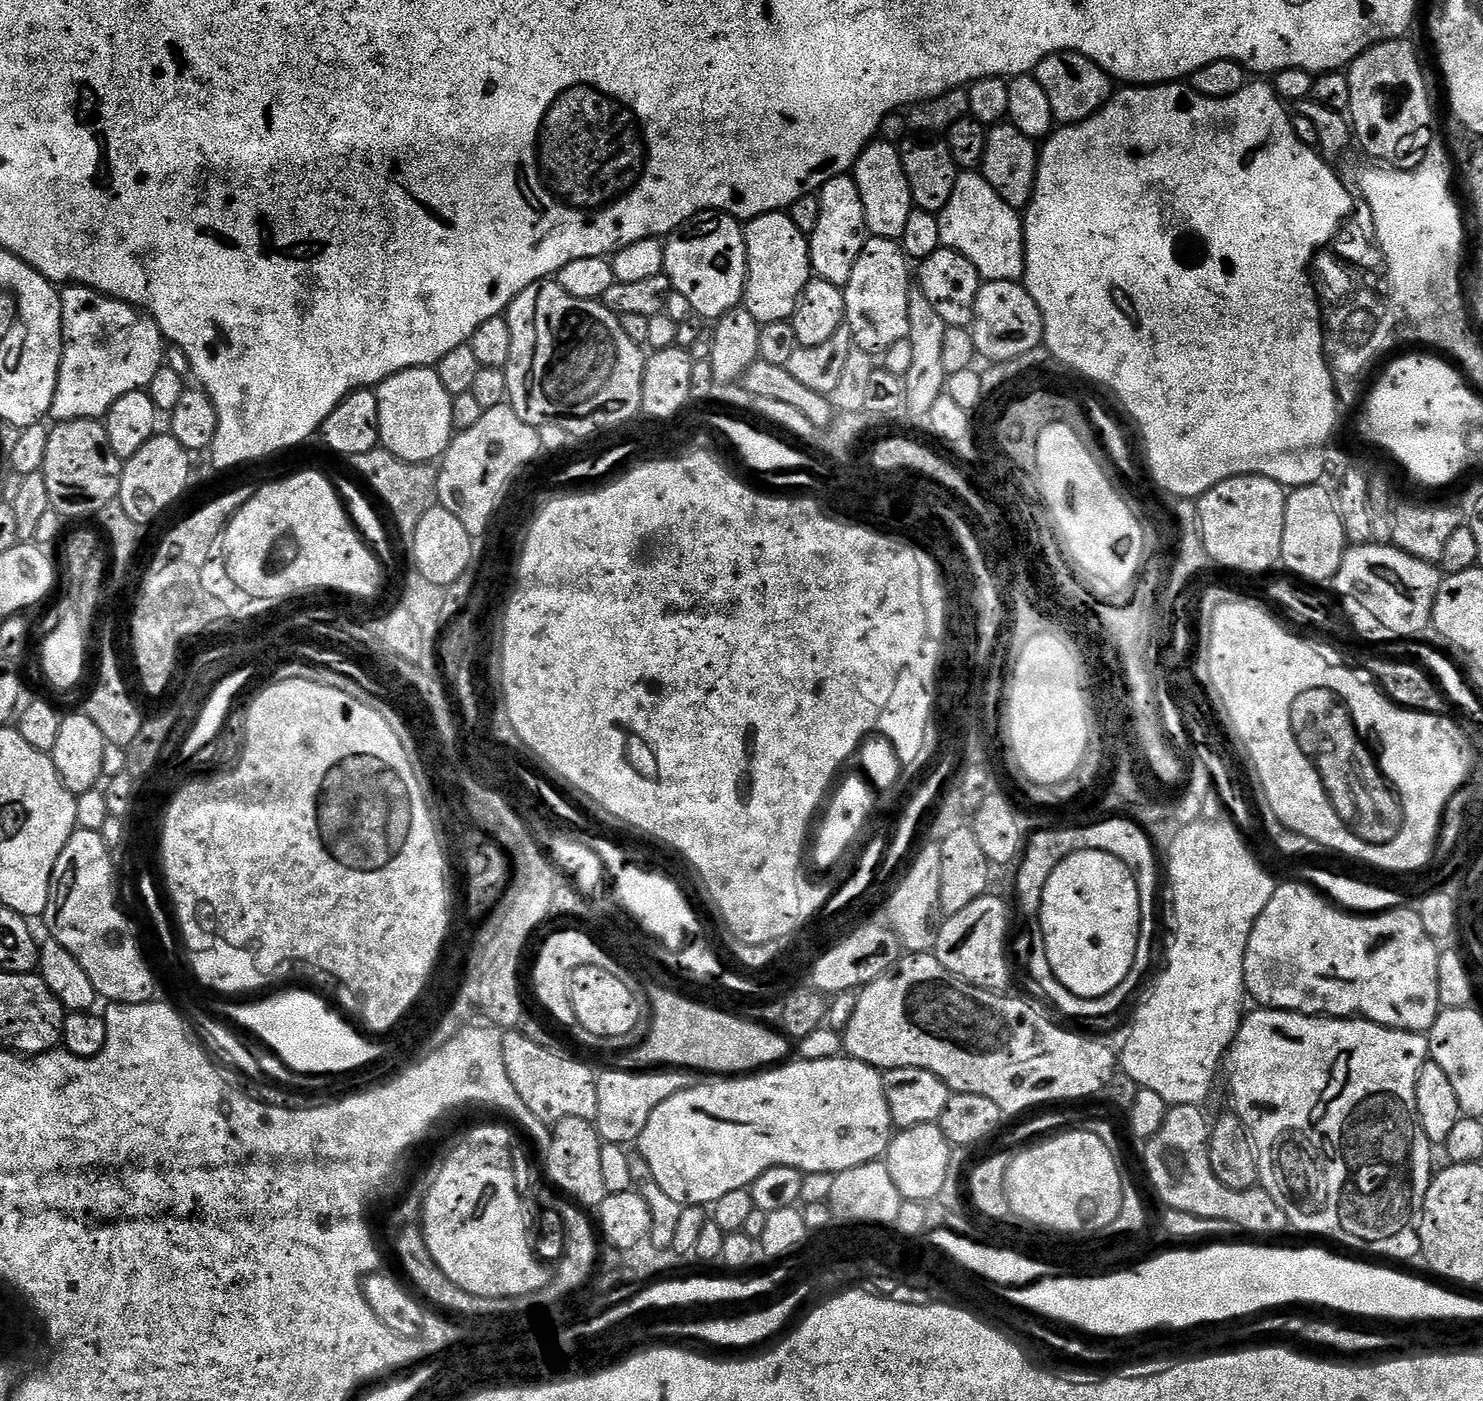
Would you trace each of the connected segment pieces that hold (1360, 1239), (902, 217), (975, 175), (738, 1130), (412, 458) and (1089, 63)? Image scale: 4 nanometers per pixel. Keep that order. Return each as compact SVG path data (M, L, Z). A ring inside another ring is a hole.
M1256 1010L1260 1012L1249 1011L1244 1019L1240 1022L1240 1029L1234 1038L1234 1042L1228 1048L1228 1055L1222 1065L1223 1071L1228 1071L1228 1092L1232 1095L1231 1111L1244 1123L1248 1129L1248 1135L1252 1138L1252 1146L1255 1148L1257 1155L1262 1156L1260 1167L1259 1187L1263 1188L1266 1194L1270 1194L1270 1198L1274 1198L1274 1202L1278 1202L1278 1206L1282 1206L1282 1210L1286 1214L1289 1225L1293 1229L1297 1228L1305 1237L1308 1236L1325 1236L1328 1240L1337 1240L1340 1244L1345 1244L1348 1248L1353 1248L1356 1252L1369 1252L1372 1256L1385 1256L1388 1260L1412 1260L1421 1255L1420 1251L1420 1234L1418 1231L1418 1213L1421 1211L1424 1199L1426 1198L1426 1190L1430 1186L1434 1175L1434 1167L1432 1168L1432 1152L1434 1145L1426 1138L1426 1130L1422 1130L1422 1122L1418 1114L1418 1098L1414 1094L1414 1086L1418 1082L1418 1070L1422 1070L1424 1064L1429 1063L1428 1054L1428 1038L1427 1035L1419 1032L1403 1032L1397 1028L1384 1028L1380 1024L1375 1024L1363 1018L1329 1018L1327 1016L1304 1016L1300 1012L1277 1012L1275 1010Z
M883 138L873 139L862 155L856 159L854 179L858 186L858 194L862 198L864 221L868 232L878 238L900 241L902 230L906 230L906 221L909 220L914 205L899 147Z
M964 170L956 177L954 194L950 194L950 202L938 214L940 218L940 243L945 248L961 252L970 262L974 262L974 270L978 270L981 281L997 280L998 282L1020 282L1024 279L1024 225L1017 209L1011 208L986 182L986 178L976 170Z
M843 1055L822 1062L810 1062L796 1058L791 1062L781 1063L771 1070L761 1071L759 1074L748 1074L743 1078L716 1078L713 1080L716 1080L713 1084L698 1082L693 1088L687 1088L666 1098L666 1102L662 1102L662 1106L658 1106L658 1110L654 1110L654 1114L650 1114L650 1122L646 1122L646 1130L642 1130L638 1141L638 1151L642 1154L642 1158L646 1158L646 1163L654 1173L654 1182L658 1182L658 1186L662 1186L662 1191L670 1198L674 1198L674 1202L685 1206L716 1204L718 1198L730 1194L730 1190L748 1188L758 1177L766 1174L766 1170L770 1170L774 1166L790 1166L803 1173L831 1172L835 1174L850 1170L854 1166L877 1163L887 1153L888 1144L894 1135L894 1125L890 1106L886 1102L886 1090L881 1069L871 1068L861 1060L845 1058Z
M435 367L402 370L386 378L375 389L378 398L380 444L387 452L406 462L427 464L444 455L452 442L452 395L442 386Z
M1055 52L1037 66L1035 78L1046 90L1050 98L1050 110L1053 121L1061 125L1077 124L1090 118L1102 107L1114 91L1114 81L1107 72L1103 72L1090 58L1077 52Z

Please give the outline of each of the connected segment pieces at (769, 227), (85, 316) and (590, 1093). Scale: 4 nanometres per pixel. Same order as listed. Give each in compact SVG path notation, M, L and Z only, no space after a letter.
M787 211L767 212L764 216L753 216L744 228L744 241L748 251L748 280L744 284L743 307L748 309L759 324L791 320L794 306L809 280L813 279L812 255L808 252L809 237L788 217Z
M68 286L60 292L62 302L62 330L64 331L64 353L60 359L58 386L50 413L56 422L66 420L100 420L108 415L110 406L122 398L122 394L143 392L154 374L165 367L166 341L160 327L152 321L151 316L142 314L135 308L113 296L103 296L92 288Z
M517 1030L505 1031L502 1035L502 1062L506 1062L506 1074L510 1074L514 1090L518 1090L522 1102L530 1106L538 1119L549 1126L555 1126L562 1118L595 1121L598 1110L597 1073L591 1072L582 1061L558 1053L530 1041Z

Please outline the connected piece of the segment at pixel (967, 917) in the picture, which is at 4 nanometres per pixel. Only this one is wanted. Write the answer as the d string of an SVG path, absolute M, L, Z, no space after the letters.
M995 894L970 902L966 910L944 916L936 929L934 954L950 974L991 992L1004 992L1012 980L1008 969L1008 908Z

